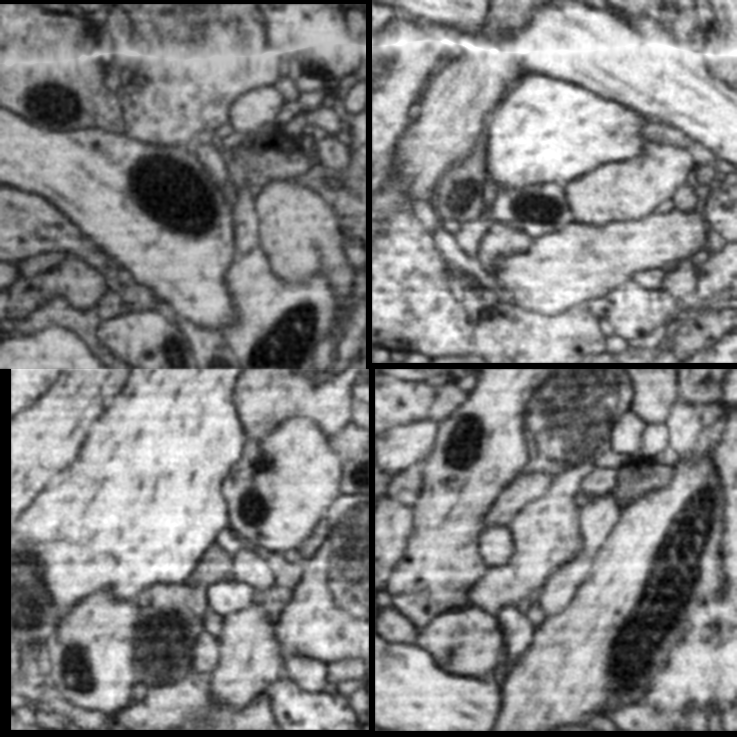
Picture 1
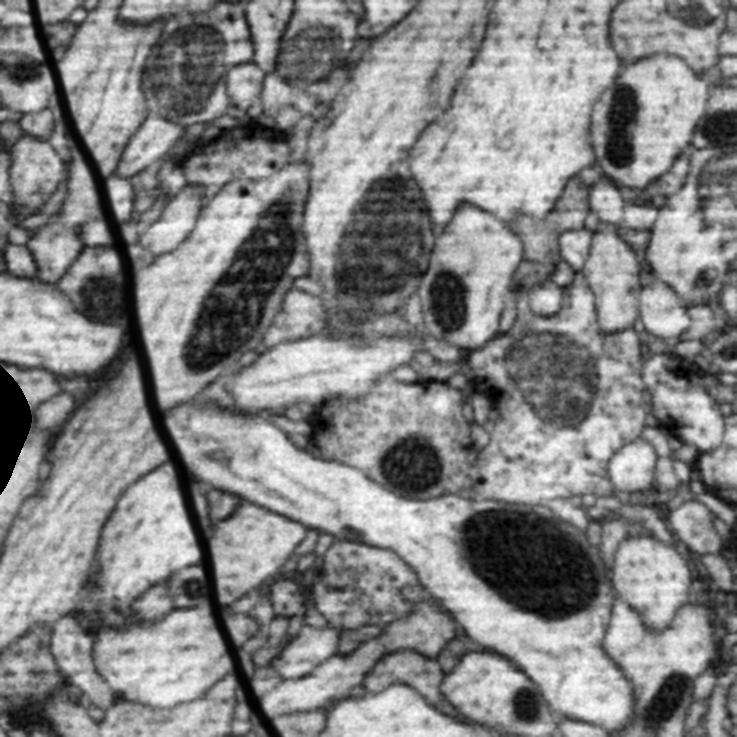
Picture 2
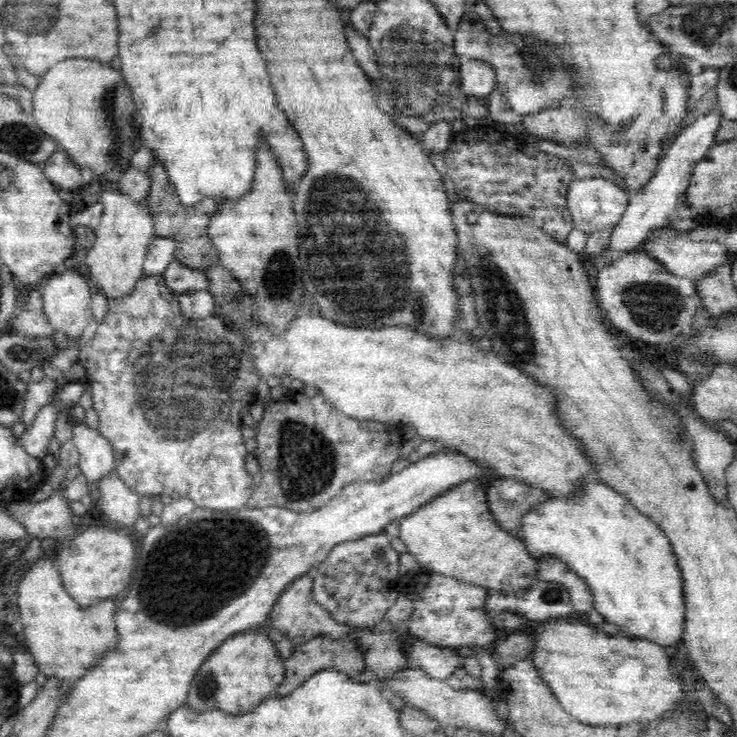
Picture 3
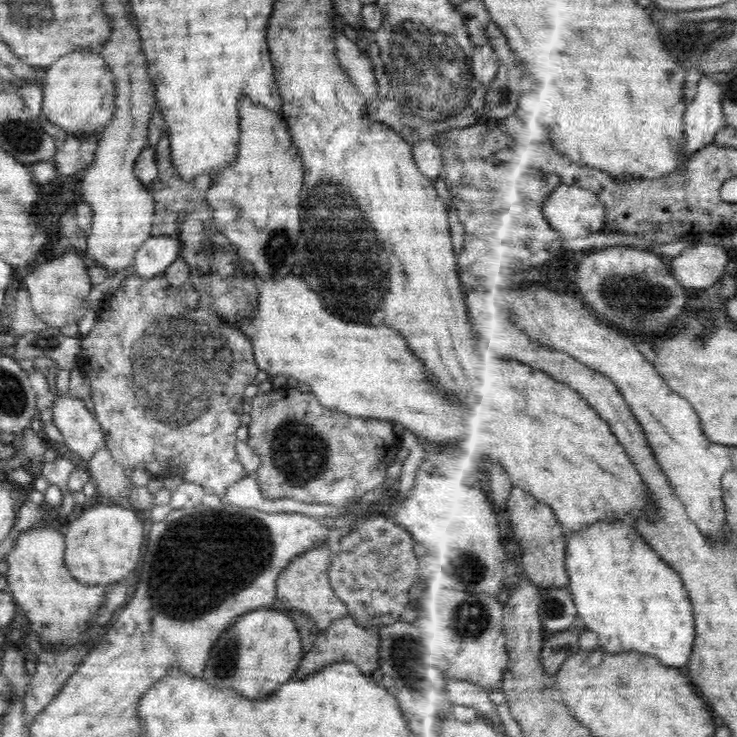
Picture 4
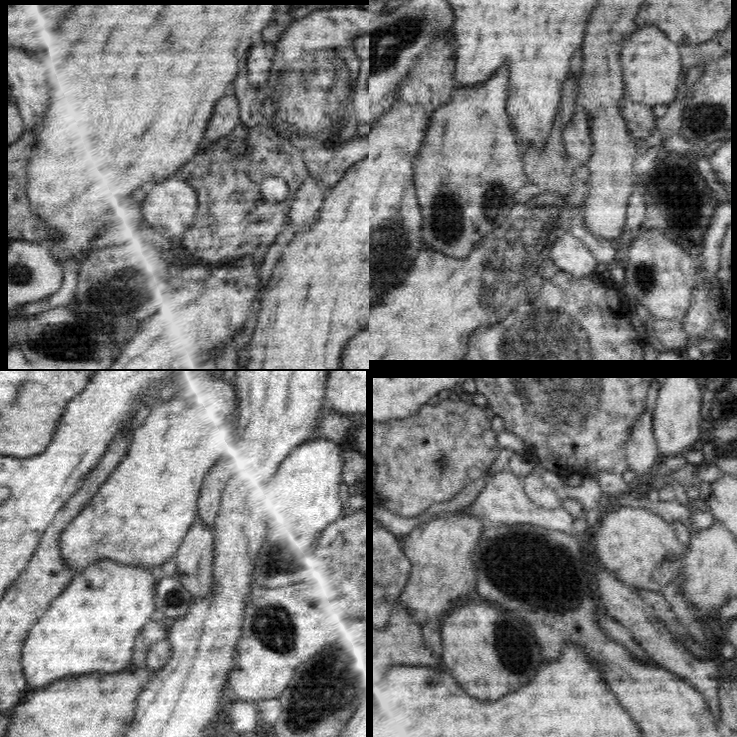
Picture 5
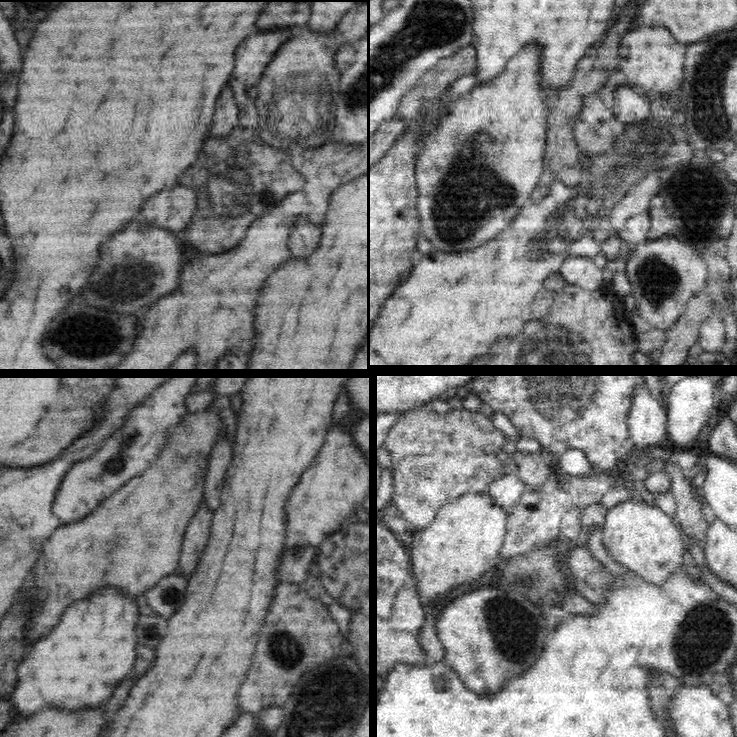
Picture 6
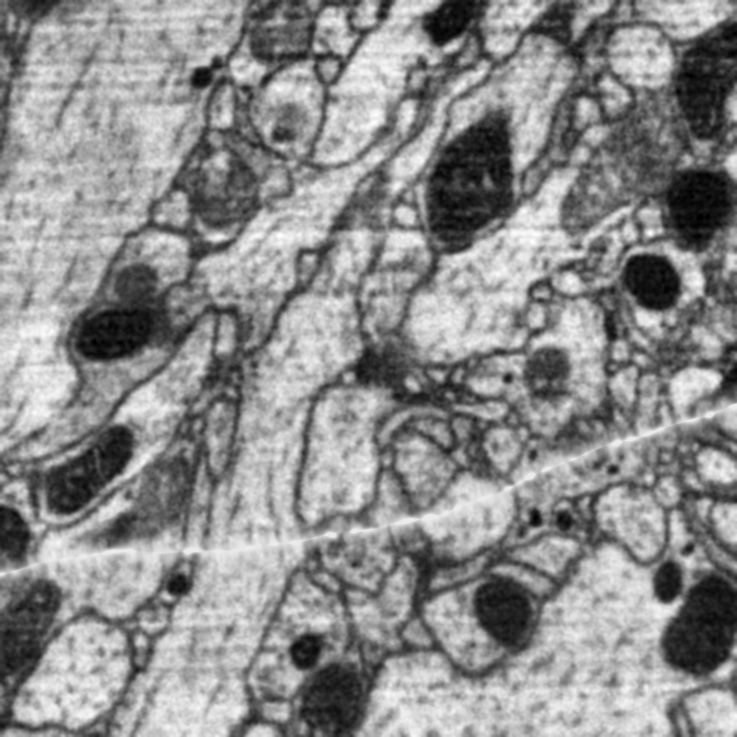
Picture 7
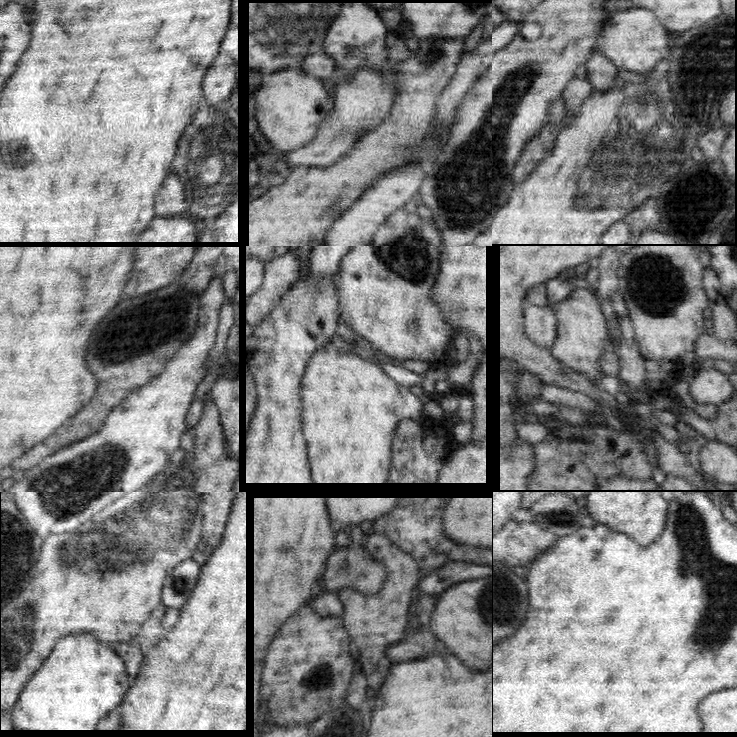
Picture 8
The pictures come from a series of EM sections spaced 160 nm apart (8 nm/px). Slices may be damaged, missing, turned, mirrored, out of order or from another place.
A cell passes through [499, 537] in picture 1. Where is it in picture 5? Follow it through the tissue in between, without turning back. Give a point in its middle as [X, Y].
[171, 207]

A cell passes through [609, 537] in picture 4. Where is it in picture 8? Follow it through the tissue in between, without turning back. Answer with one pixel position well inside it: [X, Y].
[83, 679]

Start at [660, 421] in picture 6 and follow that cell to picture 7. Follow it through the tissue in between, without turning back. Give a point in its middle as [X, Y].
[624, 384]

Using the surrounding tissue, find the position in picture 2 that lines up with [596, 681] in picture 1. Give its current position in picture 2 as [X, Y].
[198, 331]

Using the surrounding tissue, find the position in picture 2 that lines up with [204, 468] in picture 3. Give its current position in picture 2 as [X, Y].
[530, 460]

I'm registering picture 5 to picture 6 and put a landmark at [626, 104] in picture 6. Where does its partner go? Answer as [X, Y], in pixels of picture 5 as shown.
[617, 95]

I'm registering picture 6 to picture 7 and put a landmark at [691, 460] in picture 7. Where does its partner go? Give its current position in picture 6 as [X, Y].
[694, 468]

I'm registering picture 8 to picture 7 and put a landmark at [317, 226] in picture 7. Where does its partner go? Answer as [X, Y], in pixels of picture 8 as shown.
[316, 212]

